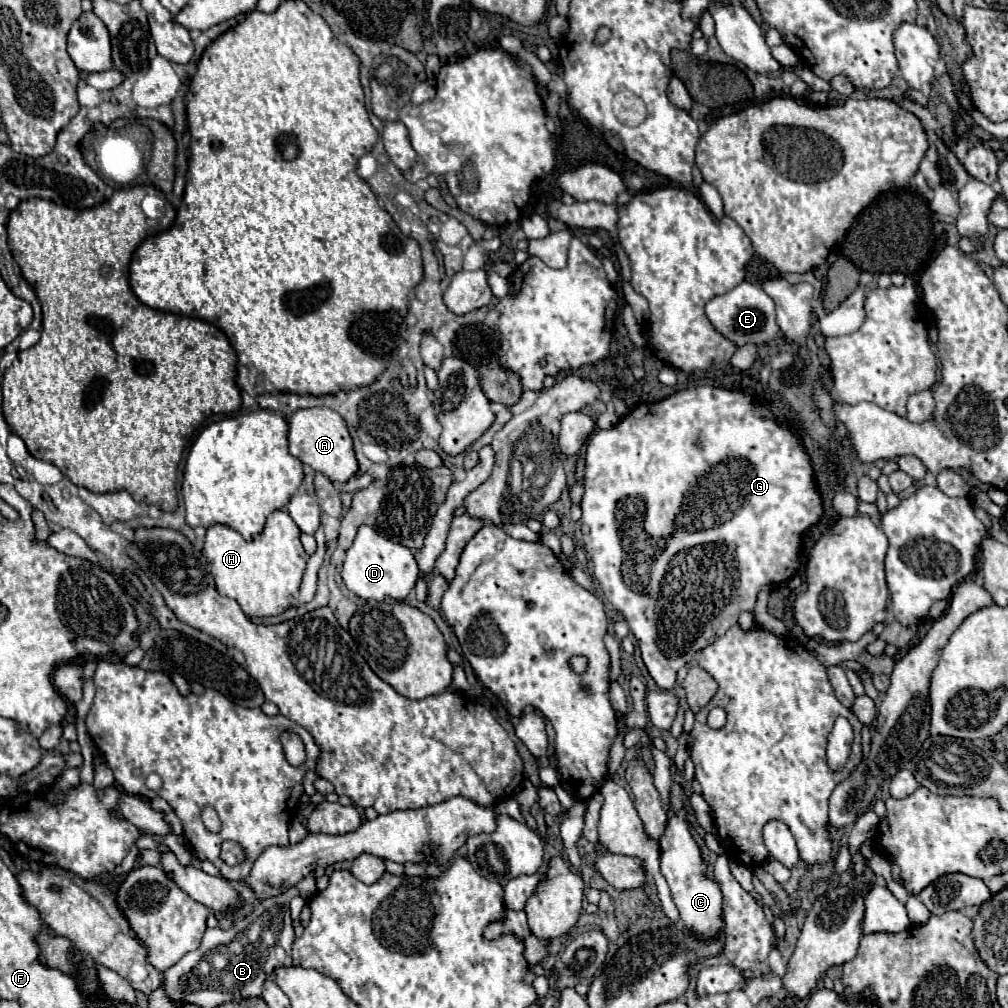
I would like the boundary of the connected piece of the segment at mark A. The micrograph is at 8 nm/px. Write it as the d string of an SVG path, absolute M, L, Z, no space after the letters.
M306 408L296 410L288 418L288 444L290 454L300 458L304 464L312 466L312 470L326 474L334 484L348 482L358 472L358 462L352 448L352 436L346 428L344 418L330 408Z

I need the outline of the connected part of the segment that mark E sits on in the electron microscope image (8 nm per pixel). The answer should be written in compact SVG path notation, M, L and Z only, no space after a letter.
M742 282L734 290L710 300L706 304L706 316L712 322L712 326L736 348L742 348L746 344L778 346L782 342L788 342L780 336L780 328L776 324L776 314L774 314L774 300L762 288L750 282Z

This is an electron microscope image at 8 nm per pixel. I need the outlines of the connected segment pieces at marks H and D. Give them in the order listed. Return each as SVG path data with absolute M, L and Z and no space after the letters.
M286 510L268 516L264 532L256 542L246 542L236 530L216 524L206 530L204 556L208 558L220 594L238 600L248 618L278 616L298 604L298 588L304 576L308 554L300 542L300 528Z
M370 526L358 528L352 546L346 550L346 560L342 568L342 580L352 594L364 600L402 600L414 588L416 578L418 566L412 552L406 546L380 536Z

